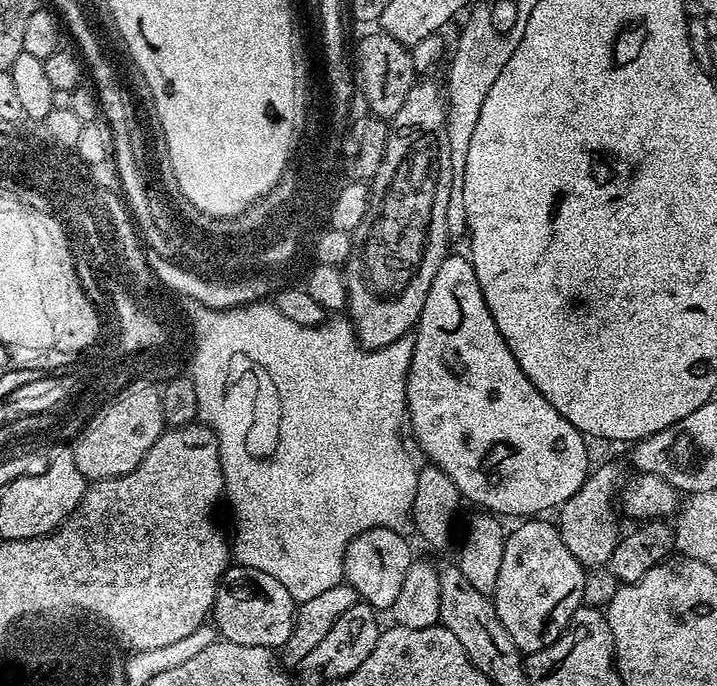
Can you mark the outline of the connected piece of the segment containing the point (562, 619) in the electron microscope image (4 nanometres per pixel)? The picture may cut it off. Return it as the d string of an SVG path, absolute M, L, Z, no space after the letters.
M528 518L516 529L509 531L504 538L502 570L498 570L498 586L494 593L494 603L506 634L514 638L514 646L522 654L531 654L550 646L568 629L568 623L574 613L584 604L583 582L586 568L566 548L555 523L547 524L544 518Z

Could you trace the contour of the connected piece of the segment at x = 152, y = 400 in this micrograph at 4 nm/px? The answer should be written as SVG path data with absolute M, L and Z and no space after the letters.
M131 380L118 395L101 405L88 423L74 437L71 445L74 466L84 475L85 481L95 482L106 478L118 478L130 474L146 458L150 446L166 430L166 421L162 414L160 392L154 390L148 398L133 402L140 394L141 381Z

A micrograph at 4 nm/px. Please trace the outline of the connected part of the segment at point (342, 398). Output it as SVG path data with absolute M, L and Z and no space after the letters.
M257 302L224 309L200 306L195 309L192 318L199 349L190 359L190 379L194 382L194 394L198 394L199 419L212 429L220 443L224 490L226 500L232 503L232 520L236 523L235 563L242 568L262 570L262 574L270 574L270 578L275 578L276 581L282 582L282 586L286 586L286 591L297 602L314 598L317 594L330 590L330 586L342 583L346 546L358 534L371 528L407 533L412 522L412 503L416 489L418 464L412 461L412 456L400 437L400 431L403 428L405 431L406 428L406 382L410 358L414 358L414 339L411 335L406 335L395 340L390 346L369 350L357 340L351 319L340 314L333 315L331 319L319 327L304 327L293 319L286 318L272 302Z

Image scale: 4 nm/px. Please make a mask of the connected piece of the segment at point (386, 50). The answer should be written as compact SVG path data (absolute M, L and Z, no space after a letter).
M373 30L356 44L356 62L354 68L358 73L358 92L368 103L373 117L391 118L402 110L406 102L406 94L418 83L418 73L414 66L409 45L398 42L398 38L390 38L390 34Z

